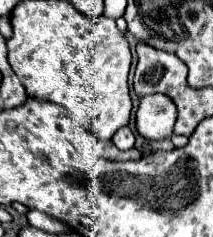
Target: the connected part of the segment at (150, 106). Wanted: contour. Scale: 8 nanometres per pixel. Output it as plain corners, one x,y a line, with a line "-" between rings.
143,96
137,108
137,132
147,140
169,138
177,120
177,108
169,96

